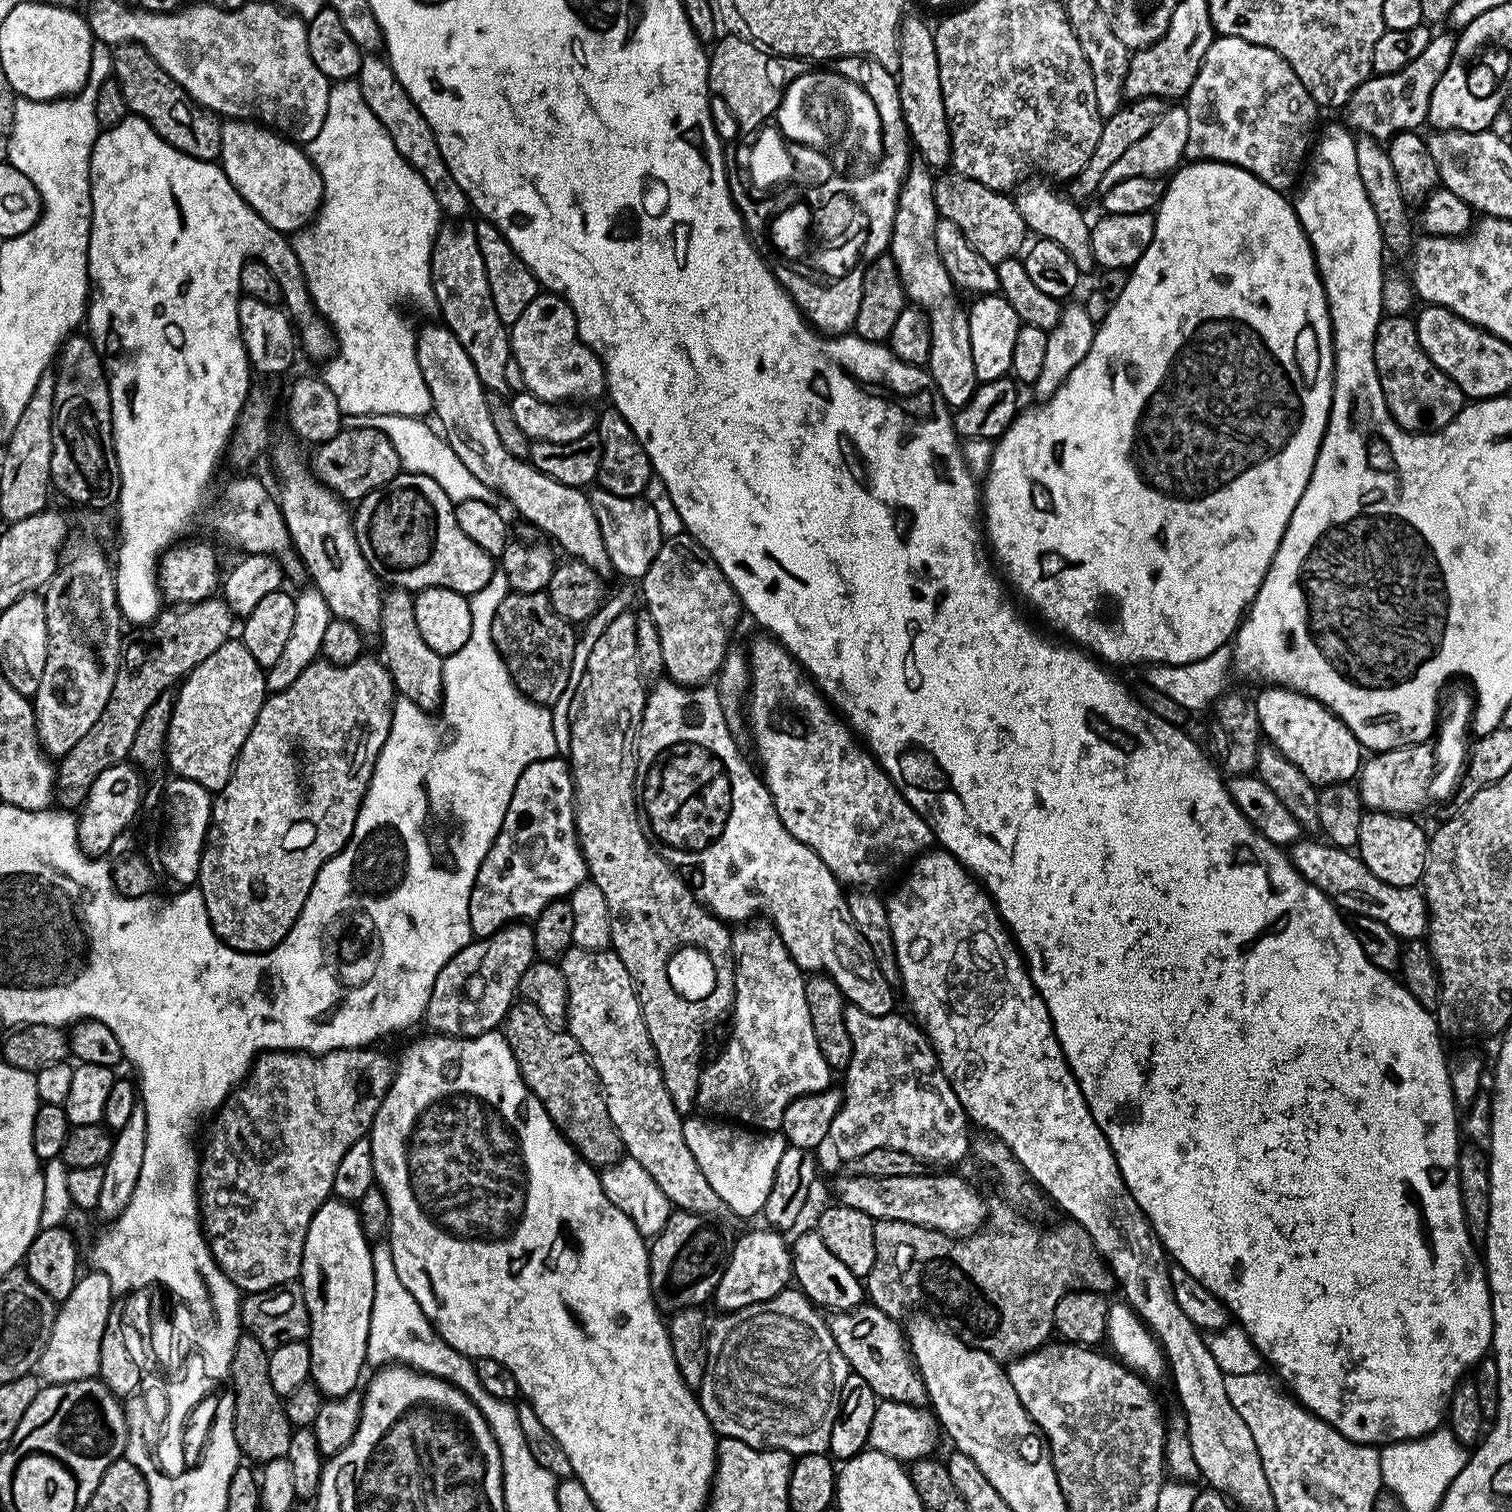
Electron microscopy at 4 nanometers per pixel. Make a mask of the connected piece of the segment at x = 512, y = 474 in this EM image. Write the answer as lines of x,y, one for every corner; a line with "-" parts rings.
443,323
426,325
424,329
416,332
416,357
418,366
422,370
422,378
432,395
432,412
440,419
439,427
442,429
444,439
448,441
454,454
462,458
462,466
466,466
466,470
470,470
470,474
474,474
478,482
495,490
499,495
501,492
516,507
517,514
524,519
524,522
543,535
545,532
546,535
553,536
568,551
569,557
581,560
583,564
594,569
601,578
607,577
612,572
612,563
606,554
606,542
602,542
602,530
598,526
598,518
594,518
589,493
578,488
562,486
562,482
554,482
554,478
542,474
531,462
519,460
517,456
510,454
510,450
506,450
506,446
502,446
502,441
494,430
494,422
490,422
484,384
478,378
478,370
474,370
474,362
470,362
470,354
462,350
462,342
458,342
456,335

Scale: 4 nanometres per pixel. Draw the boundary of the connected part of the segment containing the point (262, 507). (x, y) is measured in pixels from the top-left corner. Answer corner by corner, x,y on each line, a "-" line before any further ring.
240,474
237,480
232,480
224,488
224,517
220,520
220,532
232,544
241,548
241,553
251,554
254,552
266,552
277,557
289,577
301,575
302,568
298,563
298,557
292,548
292,539
288,536
288,527
280,513
280,505
277,497
268,493
268,488
260,480
248,476
252,474

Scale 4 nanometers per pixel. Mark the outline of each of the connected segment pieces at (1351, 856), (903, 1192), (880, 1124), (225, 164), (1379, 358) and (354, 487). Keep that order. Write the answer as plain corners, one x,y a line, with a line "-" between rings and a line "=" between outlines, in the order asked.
1301,838
1291,845
1290,859
1296,872
1330,897
1341,913
1353,912
1360,920
1382,922
1382,926
1390,926
1404,942
1419,940
1427,933
1428,903
1423,891
1416,886
1407,888
1382,882
1382,878
1370,874
1355,851
1339,848
1320,838
=
845,1174
836,1180
835,1199
850,1206
850,1210
862,1210
862,1214
866,1214
874,1222
910,1222
957,1238
979,1232
986,1223
983,1198
960,1176
921,1174
906,1178
870,1178
=
845,1007
852,1057
843,1073
840,1109
828,1131
830,1144
845,1162
879,1148
902,1150
925,1165
956,1164
969,1155
968,1115
940,1069
932,1043
905,1016
875,1016
=
225,119
220,125
222,146
218,163
224,169
226,178
238,190
238,194
256,213
259,214
274,230
285,234
295,234
301,228
312,223
320,204
324,200
324,187
318,170
312,165
312,159
299,143
280,135
279,132
257,124
251,120
=
1385,315
1374,338
1374,362
1386,398
1386,406
1398,427
1406,432
1439,432
1463,410
1464,391
1454,383
1422,350
1411,315
=
344,428
334,434
330,442
315,445
313,452
316,452
310,456
313,476
345,502
358,502
383,484
389,484
402,471
398,454
394,446
390,446
390,438
373,428

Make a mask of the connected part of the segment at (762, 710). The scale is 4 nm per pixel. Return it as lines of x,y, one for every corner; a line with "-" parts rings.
763,639
754,641
752,653
749,651
746,656
750,665
746,724
749,729
752,727
756,756
764,767
762,779
778,810
778,818
782,818
782,826
786,826
786,830
790,830
798,842
810,846
810,850
814,850
814,854
826,862
841,885
875,889
879,880
886,879
891,872
899,873
920,853
933,847
934,837
930,826
920,817
918,810
906,802
876,757
857,743
847,723
824,699
800,663
777,640

